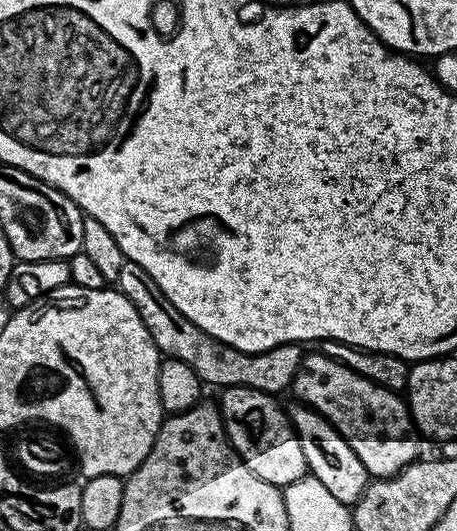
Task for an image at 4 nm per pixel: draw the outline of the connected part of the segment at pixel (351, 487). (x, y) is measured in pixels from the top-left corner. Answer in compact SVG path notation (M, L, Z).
M304 404L294 407L294 410L288 411L289 422L299 436L299 444L303 444L303 456L307 456L309 474L319 480L319 484L323 484L323 488L327 488L327 492L331 492L335 500L351 508L361 499L371 481L367 468L363 468L363 460L359 460L359 456L351 452L351 444L347 444L343 436L339 436L337 429L322 414Z

